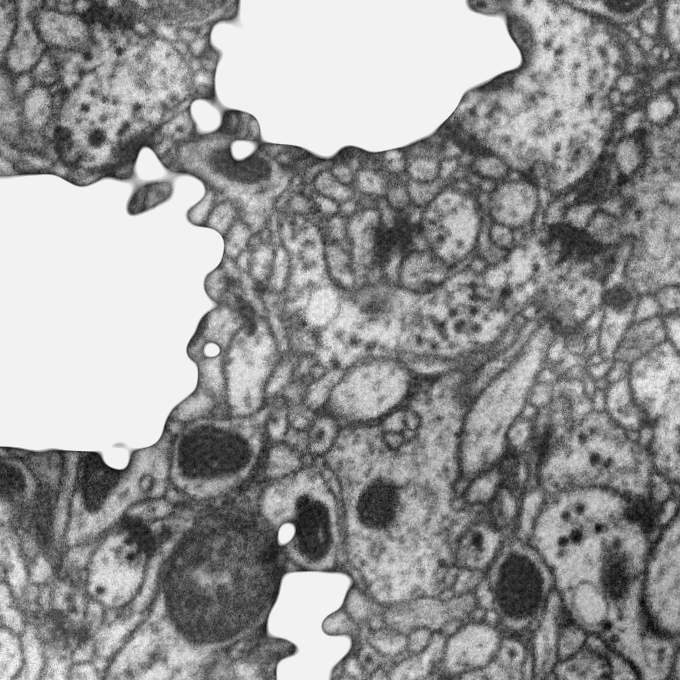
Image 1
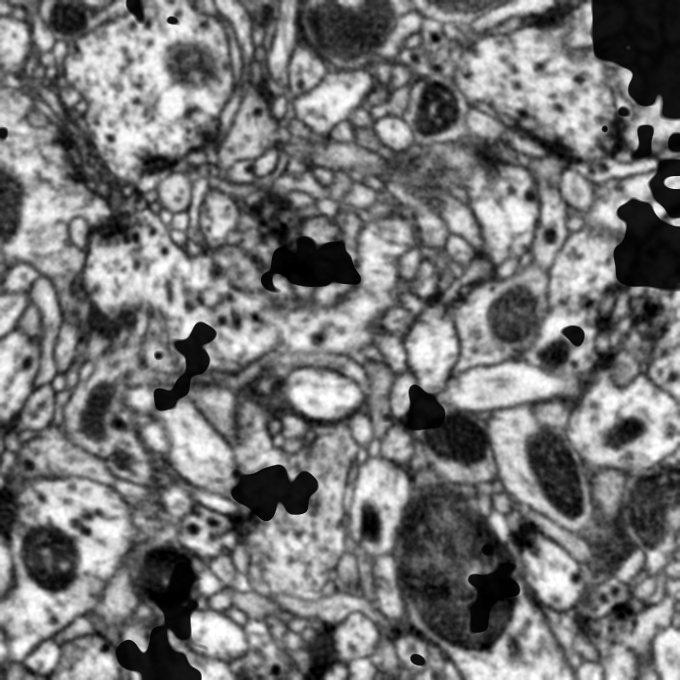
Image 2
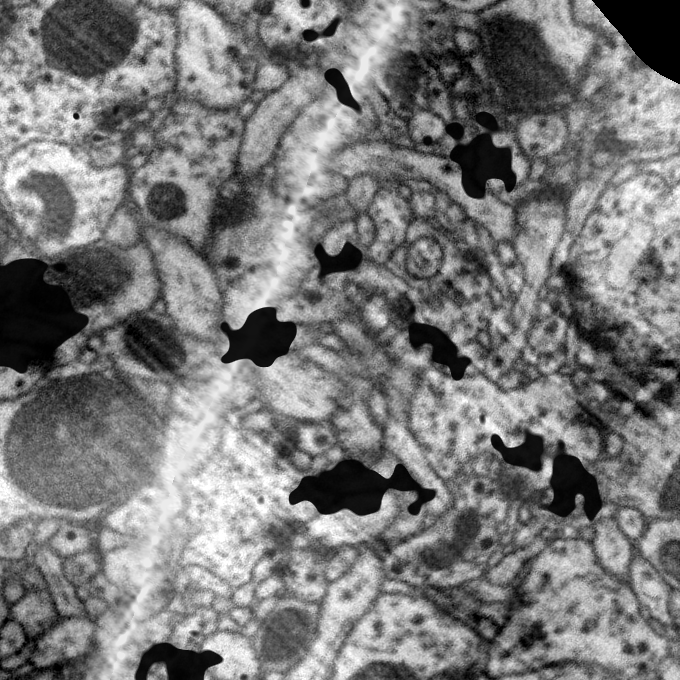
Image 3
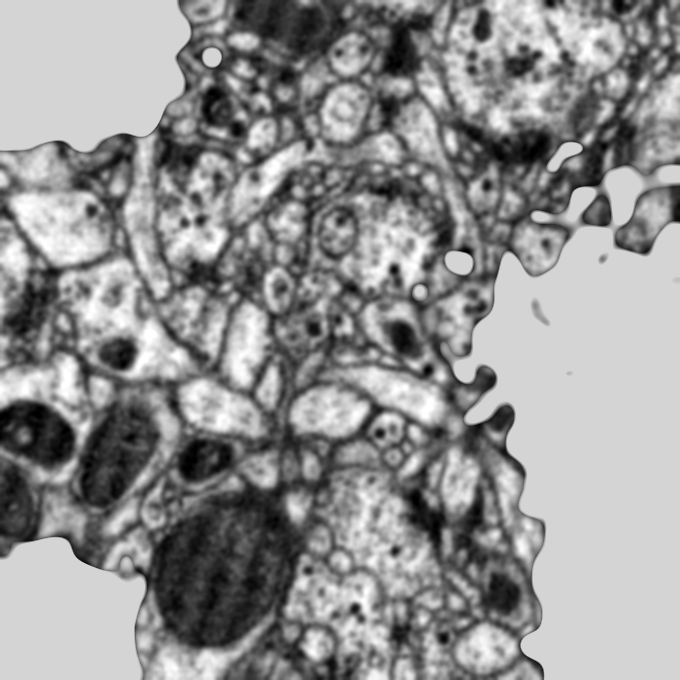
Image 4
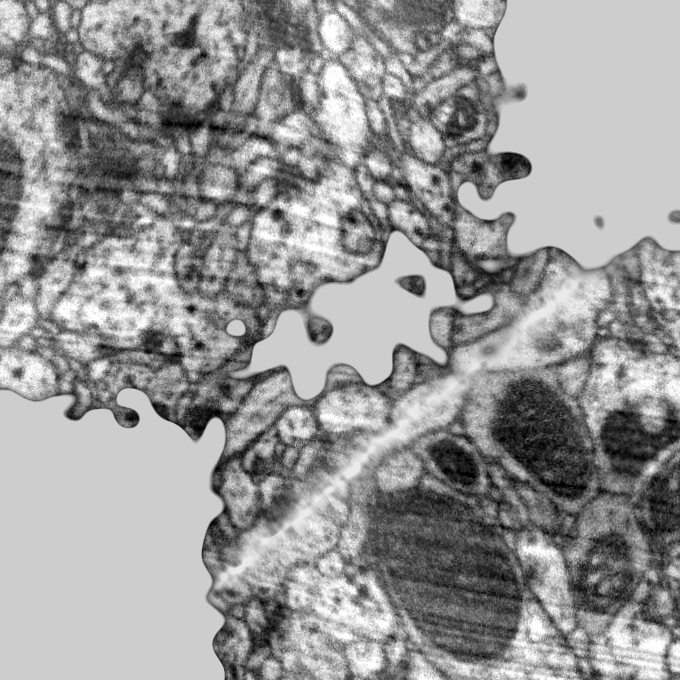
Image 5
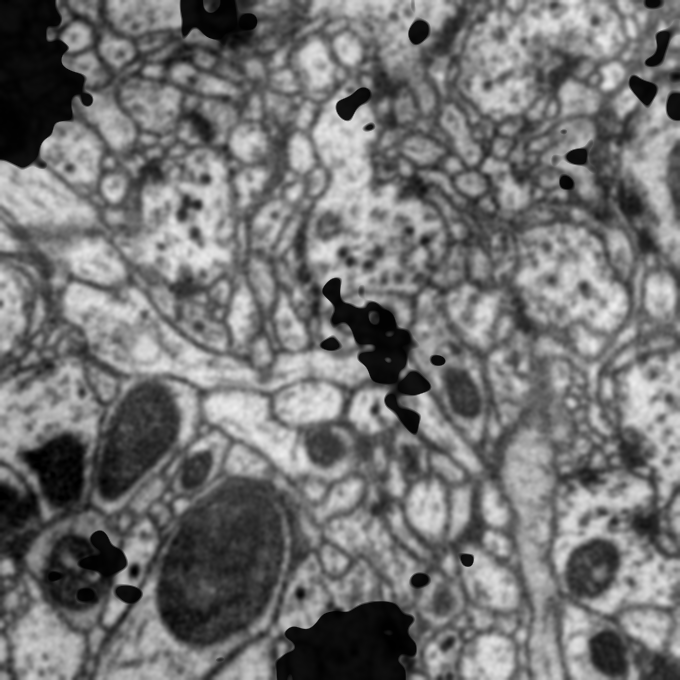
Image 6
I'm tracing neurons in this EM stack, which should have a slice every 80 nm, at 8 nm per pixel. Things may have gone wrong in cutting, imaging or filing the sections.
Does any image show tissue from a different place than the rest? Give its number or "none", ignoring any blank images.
none

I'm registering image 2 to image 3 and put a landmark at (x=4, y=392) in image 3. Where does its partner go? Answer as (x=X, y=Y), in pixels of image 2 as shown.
(x=538, y=588)

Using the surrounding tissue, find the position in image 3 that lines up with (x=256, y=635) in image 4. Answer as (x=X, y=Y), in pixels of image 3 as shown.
(x=72, y=516)

